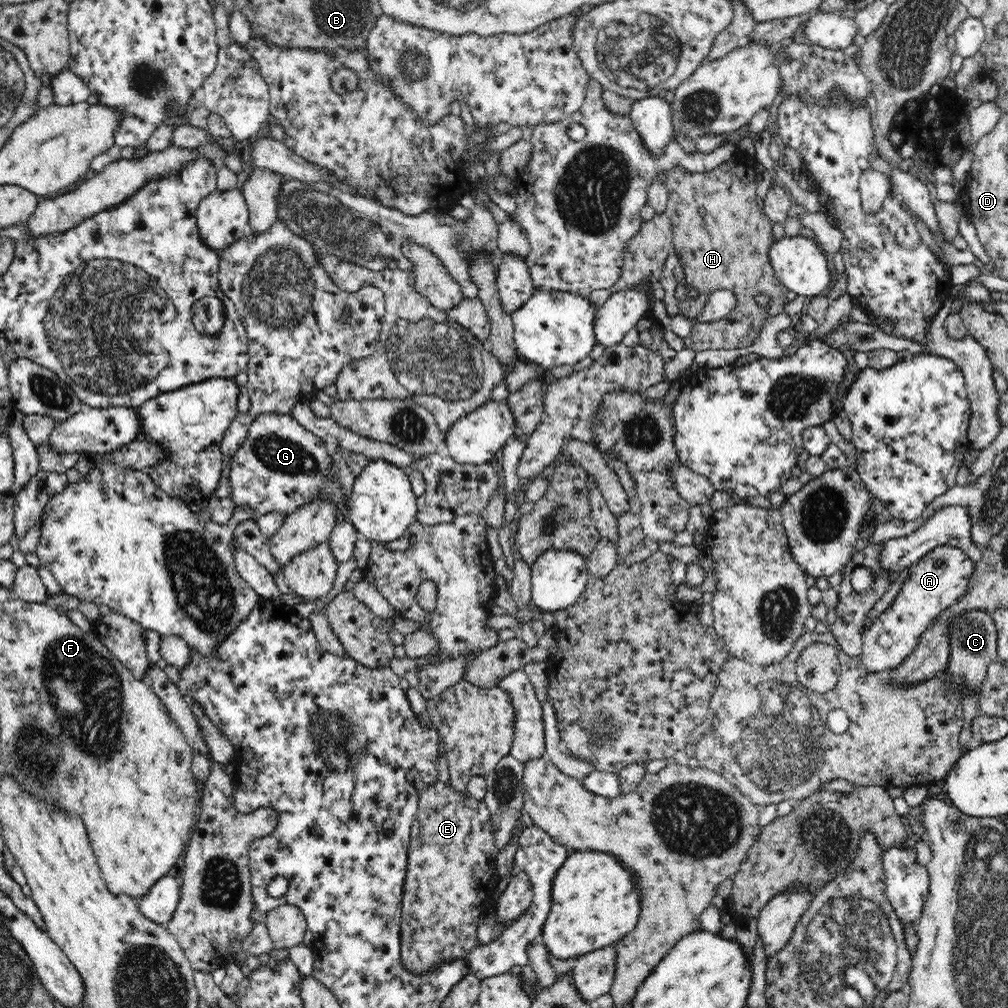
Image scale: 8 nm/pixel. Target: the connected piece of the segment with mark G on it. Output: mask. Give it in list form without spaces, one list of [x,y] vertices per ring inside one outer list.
[[[262,414],[250,422],[244,442],[230,454],[230,499],[242,509],[250,509],[253,520],[274,511],[286,518],[297,508],[324,499],[326,503],[334,503],[337,525],[350,518],[348,498],[344,498],[334,466],[323,438],[306,430],[291,415]]]

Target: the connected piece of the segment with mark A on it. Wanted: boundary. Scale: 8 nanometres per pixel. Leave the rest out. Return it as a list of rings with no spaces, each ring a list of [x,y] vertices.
[[[938,546],[906,570],[905,581],[894,601],[878,614],[863,634],[859,659],[870,672],[894,670],[917,649],[920,637],[932,626],[943,610],[966,594],[975,564],[954,546]]]

